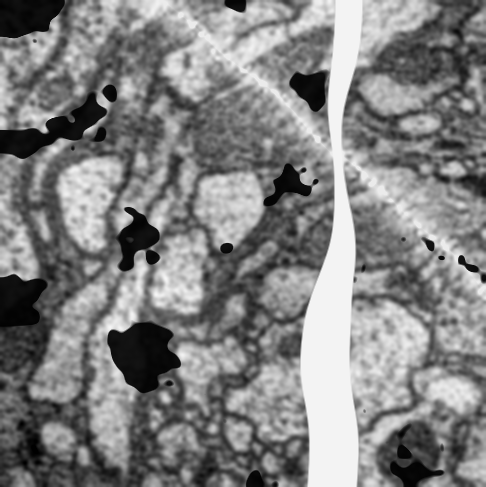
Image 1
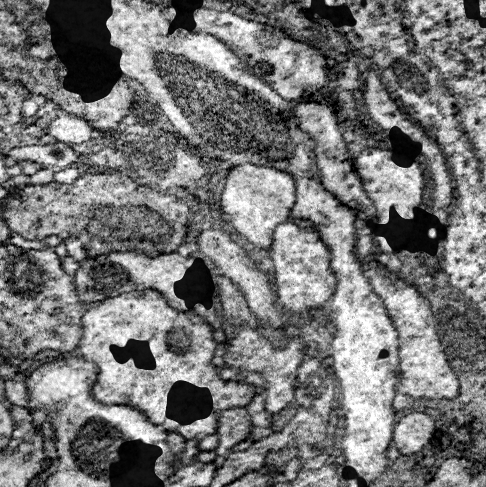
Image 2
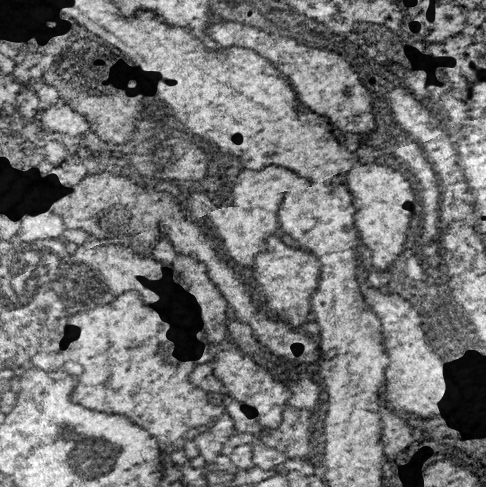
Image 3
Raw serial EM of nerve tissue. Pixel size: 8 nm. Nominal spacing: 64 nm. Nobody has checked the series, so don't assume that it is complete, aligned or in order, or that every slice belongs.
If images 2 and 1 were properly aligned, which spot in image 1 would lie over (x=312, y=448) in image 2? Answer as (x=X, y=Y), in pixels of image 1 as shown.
(x=167, y=456)

